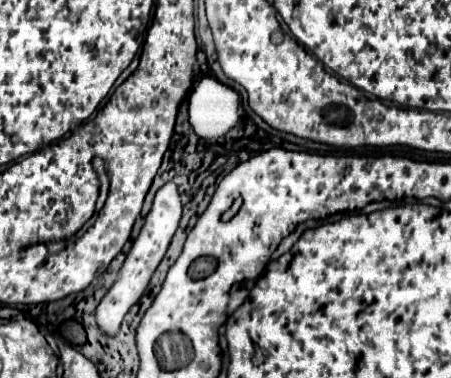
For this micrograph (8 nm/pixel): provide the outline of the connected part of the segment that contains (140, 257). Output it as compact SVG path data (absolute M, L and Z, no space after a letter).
M167 182L163 188L159 188L159 192L155 196L155 202L153 202L153 208L151 208L151 212L145 218L145 224L143 224L137 240L133 242L131 250L127 252L127 258L125 258L123 266L119 268L117 280L113 282L113 286L107 290L107 294L101 298L101 302L95 308L95 322L97 322L99 330L105 336L111 338L111 336L119 334L119 328L121 328L121 322L123 322L125 314L129 312L129 308L133 304L139 302L139 298L147 290L147 284L149 284L153 272L157 270L159 262L163 260L163 256L165 256L165 252L167 252L167 248L171 244L171 238L173 238L173 234L179 228L181 212L183 212L183 206L181 206L177 184L175 182Z

